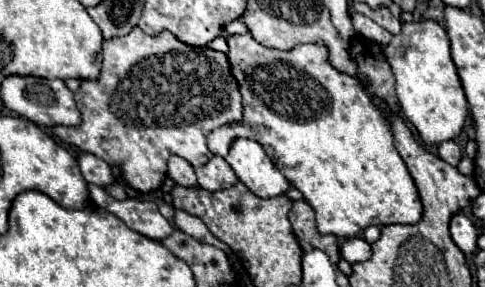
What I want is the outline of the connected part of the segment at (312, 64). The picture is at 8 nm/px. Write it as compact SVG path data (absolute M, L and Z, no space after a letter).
M250 32L242 34L242 36L230 36L228 38L228 46L230 46L230 52L228 52L228 58L230 58L230 64L232 64L232 72L234 72L234 78L238 80L240 84L240 92L242 92L242 98L244 98L244 120L238 122L238 124L226 124L218 130L214 130L210 136L208 136L208 148L212 154L216 156L226 156L228 150L230 150L230 144L234 138L242 136L242 138L250 138L250 140L258 140L264 148L264 152L274 160L274 164L280 168L280 172L290 180L292 186L296 186L302 194L304 194L304 200L314 208L316 212L316 224L318 224L318 232L320 234L334 234L338 238L354 238L354 236L360 236L362 230L366 226L390 226L390 224L416 224L420 218L422 218L422 204L420 204L420 196L418 196L418 190L416 190L416 184L404 164L404 160L400 158L398 150L394 148L394 140L392 140L392 132L390 132L390 126L388 122L382 118L382 114L378 112L378 108L374 108L372 104L372 96L378 96L382 100L386 100L386 104L390 106L390 110L398 110L398 100L396 100L396 94L394 94L394 76L390 72L390 66L382 54L382 48L378 44L370 44L370 40L362 38L362 36L354 36L352 44L350 44L350 54L352 58L356 60L358 64L358 74L368 78L370 80L370 92L366 92L364 88L364 82L360 80L360 76L346 76L342 72L338 72L336 68L330 66L330 62L326 60L326 48L318 46L318 44L300 44L296 46L294 50L288 50L288 52L282 52L282 50L274 50L274 48L266 48L262 46L260 42L256 42L252 38Z

